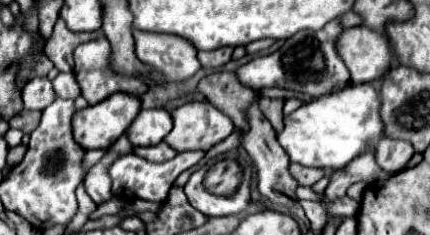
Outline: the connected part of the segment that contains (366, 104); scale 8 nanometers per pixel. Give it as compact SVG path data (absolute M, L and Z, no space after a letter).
M351 84L337 94L311 100L285 116L277 142L283 146L291 162L306 167L341 169L357 154L375 150L383 136L379 106L379 92L373 84Z

